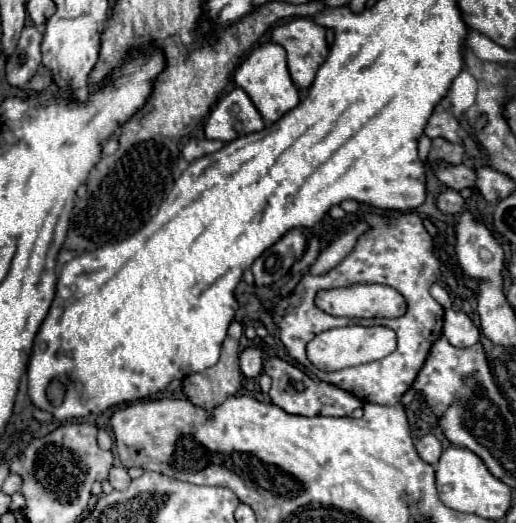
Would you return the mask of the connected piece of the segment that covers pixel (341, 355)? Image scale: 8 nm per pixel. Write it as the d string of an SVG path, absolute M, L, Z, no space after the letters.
M336 327L318 333L306 347L308 359L322 371L338 371L379 360L396 349L396 333L386 327Z

